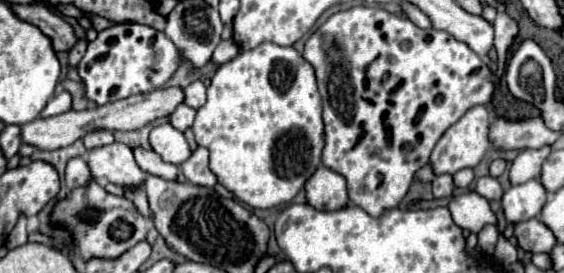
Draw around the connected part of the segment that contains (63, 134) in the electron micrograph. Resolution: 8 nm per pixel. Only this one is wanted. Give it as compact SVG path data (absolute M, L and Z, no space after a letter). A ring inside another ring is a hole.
M167 88L167 90L153 90L147 94L137 94L137 96L129 96L99 108L87 108L81 112L65 112L53 118L37 118L31 120L29 124L21 126L21 142L35 146L39 150L57 150L63 146L71 146L75 140L83 138L87 132L105 128L105 130L137 130L143 128L145 124L153 122L155 118L163 118L169 116L177 104L183 102L183 90L181 88Z

